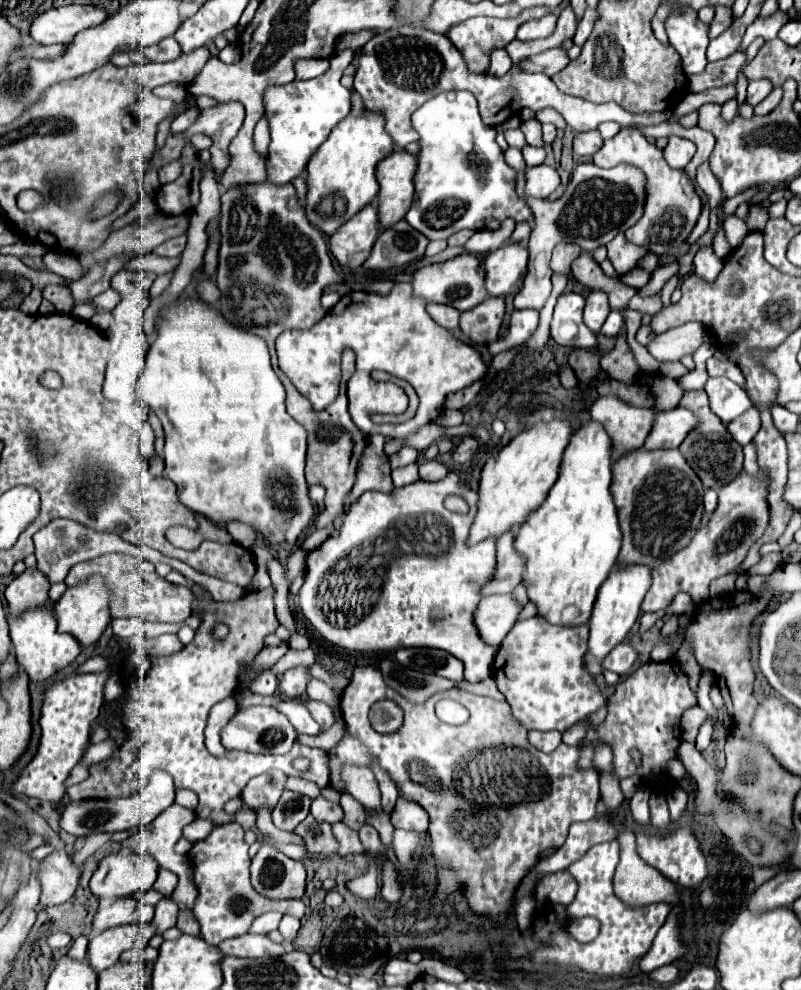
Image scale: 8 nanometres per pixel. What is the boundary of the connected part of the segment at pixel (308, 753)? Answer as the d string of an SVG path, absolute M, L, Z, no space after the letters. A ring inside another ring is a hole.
M192 585L192 593L196 593L196 603L194 603L194 613L200 615L200 627L196 629L196 637L192 639L192 643L188 643L182 651L172 653L172 655L164 655L164 657L128 657L128 663L134 665L136 675L130 677L128 669L126 669L126 687L128 687L128 701L124 705L124 725L130 729L130 739L124 741L124 745L108 759L102 761L100 765L92 765L90 769L90 777L78 785L72 785L68 789L68 797L72 801L82 801L82 799L94 799L94 797L122 797L129 796L141 791L147 784L148 778L156 767L168 771L174 779L175 787L184 787L190 789L198 795L200 803L196 809L196 815L202 819L210 819L216 825L224 825L224 823L232 823L232 815L226 813L222 809L222 805L228 799L240 797L244 785L260 775L266 773L268 769L282 769L288 777L304 777L314 781L320 789L324 789L328 785L330 779L330 769L328 769L328 755L322 749L312 749L300 743L294 743L292 751L288 755L254 755L254 753L244 753L244 751L226 751L224 757L214 757L206 745L204 745L204 727L208 721L208 713L212 709L212 705L216 705L218 701L226 699L228 695L234 695L236 687L238 687L238 677L240 677L240 665L242 663L250 663L254 659L254 655L258 655L258 651L264 647L264 639L268 635L272 635L278 629L278 619L274 613L274 589L268 587L264 591L250 591L248 595L244 595L238 601L232 603L218 603L212 599L212 595L204 589L200 589L198 585ZM216 623L226 623L230 627L230 635L224 641L216 641L212 637L212 627ZM304 757L310 761L308 771L296 771L292 767L292 761ZM138 760L144 765L143 770L138 768Z

